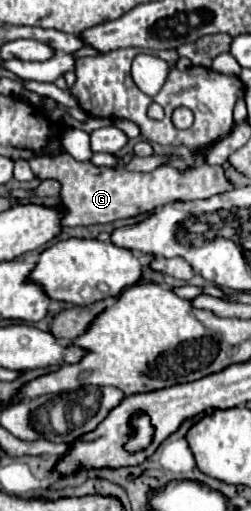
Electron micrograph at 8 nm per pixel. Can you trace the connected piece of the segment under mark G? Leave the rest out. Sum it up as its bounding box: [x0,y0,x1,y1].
[28,152,232,226]

